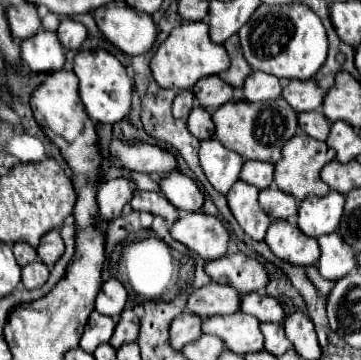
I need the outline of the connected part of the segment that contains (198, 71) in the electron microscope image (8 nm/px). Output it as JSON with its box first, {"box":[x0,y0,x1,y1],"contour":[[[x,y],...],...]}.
{"box":[151,21,231,91],"contour":[[[193,21],[179,25],[169,33],[169,37],[159,45],[155,57],[151,59],[151,71],[159,87],[183,91],[191,89],[193,83],[197,83],[197,79],[201,77],[223,73],[229,67],[229,63],[231,59],[225,47],[209,39],[209,25],[205,21]]]}

